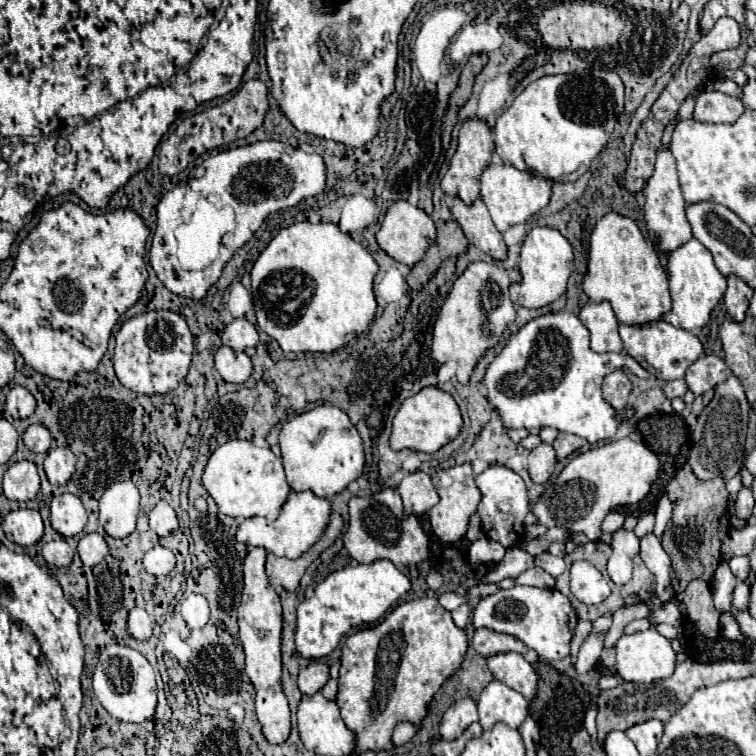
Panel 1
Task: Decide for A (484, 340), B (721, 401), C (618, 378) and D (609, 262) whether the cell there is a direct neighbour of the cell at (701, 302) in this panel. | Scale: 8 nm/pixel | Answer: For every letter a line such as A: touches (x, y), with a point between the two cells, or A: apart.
A: apart
B: apart
C: apart
D: touches (670, 298)

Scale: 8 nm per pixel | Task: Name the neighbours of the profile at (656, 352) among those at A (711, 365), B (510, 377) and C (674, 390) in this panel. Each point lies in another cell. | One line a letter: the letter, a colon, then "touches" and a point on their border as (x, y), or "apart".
A: touches (691, 364)
B: touches (639, 364)
C: touches (672, 379)

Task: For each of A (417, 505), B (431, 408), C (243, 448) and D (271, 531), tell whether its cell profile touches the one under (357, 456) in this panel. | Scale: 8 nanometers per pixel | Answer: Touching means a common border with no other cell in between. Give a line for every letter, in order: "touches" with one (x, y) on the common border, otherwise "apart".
A: apart
B: apart
C: touches (285, 476)
D: touches (313, 493)

